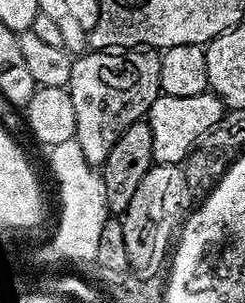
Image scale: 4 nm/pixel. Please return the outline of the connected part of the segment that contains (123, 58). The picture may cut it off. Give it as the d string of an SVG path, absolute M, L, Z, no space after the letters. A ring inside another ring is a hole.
M153 48L93 50L73 58L71 80L67 89L71 96L71 104L75 104L76 140L89 165L97 168L105 163L115 140L119 140L119 136L123 136L123 132L131 128L131 124L142 121L148 115L151 104L161 93L160 67L161 54Z

